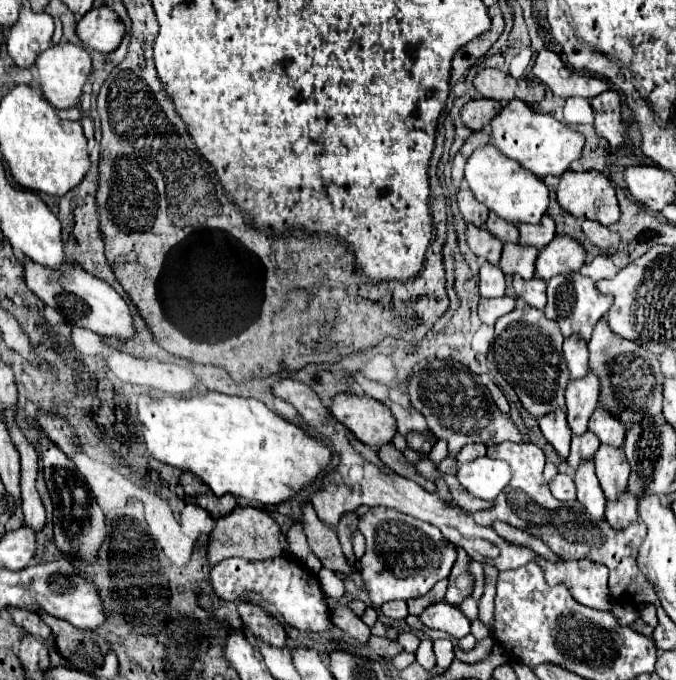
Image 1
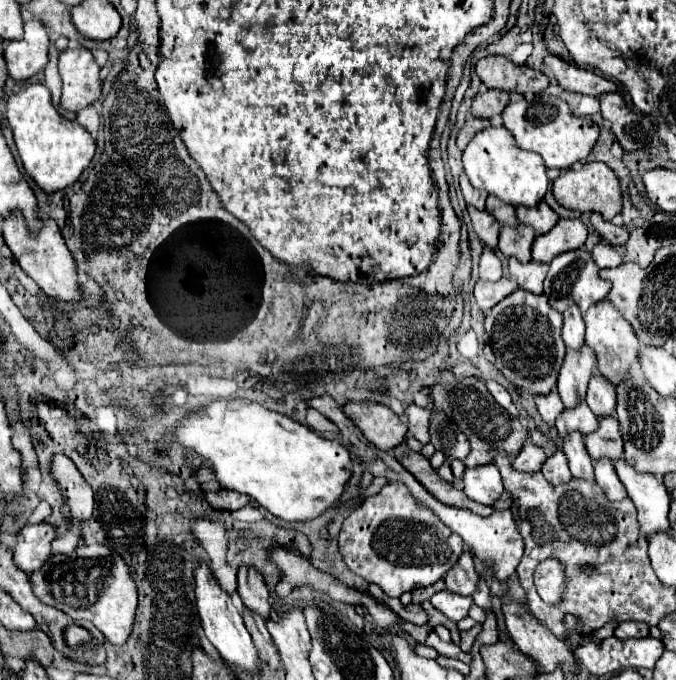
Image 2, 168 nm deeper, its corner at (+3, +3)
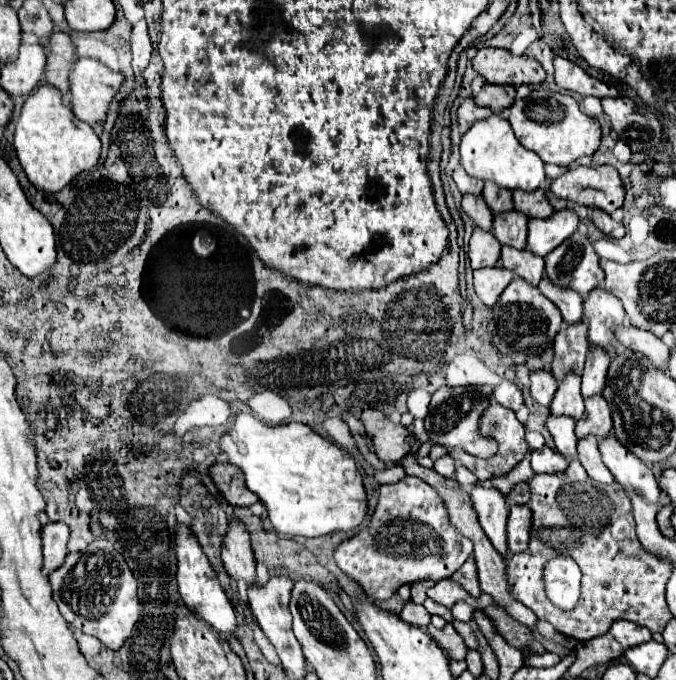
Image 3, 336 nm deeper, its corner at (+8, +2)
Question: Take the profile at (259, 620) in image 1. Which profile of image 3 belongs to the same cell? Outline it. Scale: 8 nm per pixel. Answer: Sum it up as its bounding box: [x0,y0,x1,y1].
[222,521,256,585]

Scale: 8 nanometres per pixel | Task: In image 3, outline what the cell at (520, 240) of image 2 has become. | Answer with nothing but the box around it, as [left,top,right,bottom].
[494,213,528,249]

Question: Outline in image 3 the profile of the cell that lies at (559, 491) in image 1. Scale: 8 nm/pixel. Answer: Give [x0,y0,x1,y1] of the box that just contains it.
[530,447,568,473]

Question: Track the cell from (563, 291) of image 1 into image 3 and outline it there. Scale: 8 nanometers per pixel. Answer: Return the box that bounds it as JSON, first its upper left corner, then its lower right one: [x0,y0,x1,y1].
[546,229,604,297]

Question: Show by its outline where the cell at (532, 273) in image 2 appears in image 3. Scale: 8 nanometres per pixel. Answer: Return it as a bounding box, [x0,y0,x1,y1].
[502,247,544,287]

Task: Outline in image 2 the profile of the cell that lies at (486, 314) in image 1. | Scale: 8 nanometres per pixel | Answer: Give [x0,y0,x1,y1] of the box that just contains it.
[475,278,517,312]

